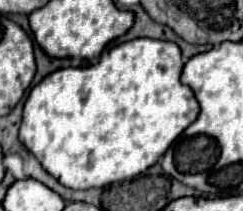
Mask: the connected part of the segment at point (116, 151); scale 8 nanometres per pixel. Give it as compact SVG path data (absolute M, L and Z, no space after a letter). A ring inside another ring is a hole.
M136 38L124 44L118 44L110 50L106 50L92 66L86 68L62 68L56 70L52 74L48 74L40 84L36 84L24 104L24 114L22 114L22 126L20 126L20 142L38 158L38 162L44 166L44 170L48 174L52 174L60 184L72 188L72 190L86 190L86 188L104 188L110 186L114 182L122 182L128 178L134 178L138 174L142 174L144 170L148 170L150 166L154 166L170 148L170 144L198 118L200 112L200 104L194 98L194 92L180 84L180 74L182 74L182 56L180 56L180 48L174 42L168 40L154 40L154 38Z

